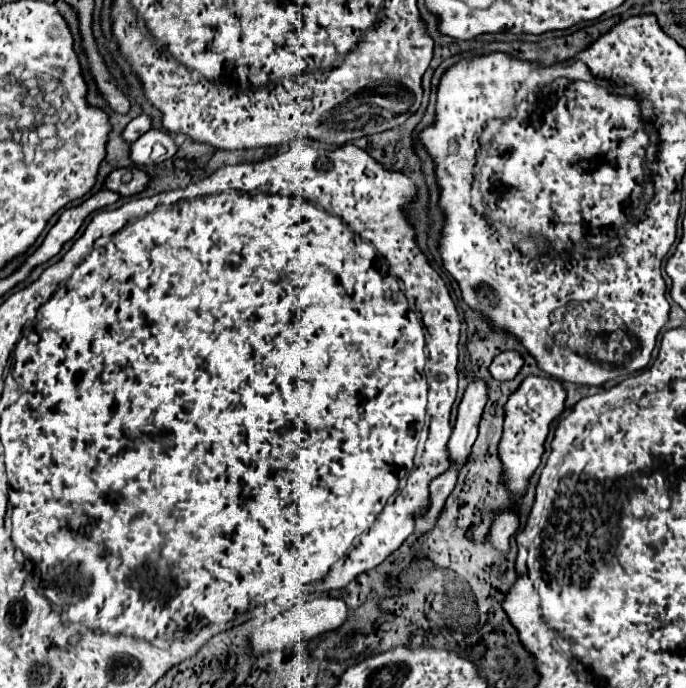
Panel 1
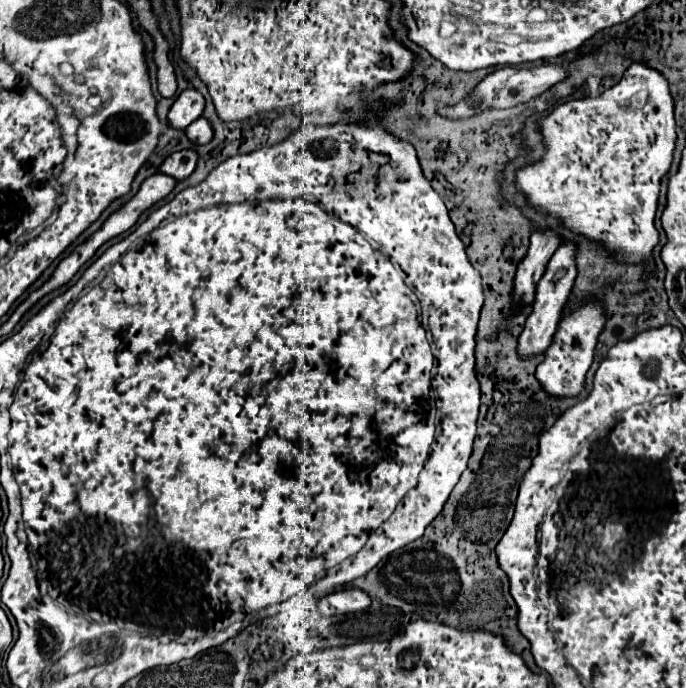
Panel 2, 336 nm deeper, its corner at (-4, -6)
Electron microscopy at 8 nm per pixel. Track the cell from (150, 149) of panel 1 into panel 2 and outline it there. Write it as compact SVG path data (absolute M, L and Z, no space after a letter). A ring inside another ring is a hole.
M200 116L198 120L194 120L188 128L186 128L186 134L188 134L188 138L194 142L194 144L208 144L210 140L212 140L212 134L214 134L214 130L212 130L212 126L210 126L210 122L204 118L204 116Z

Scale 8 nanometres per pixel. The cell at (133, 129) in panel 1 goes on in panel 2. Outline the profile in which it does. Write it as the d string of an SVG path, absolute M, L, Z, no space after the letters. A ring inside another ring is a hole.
M196 88L184 90L184 92L176 98L174 106L170 108L170 114L168 114L170 124L172 124L174 128L182 128L182 130L184 130L186 126L190 126L190 122L194 122L196 118L202 116L204 104L206 104L206 100L204 100L204 96L202 96Z

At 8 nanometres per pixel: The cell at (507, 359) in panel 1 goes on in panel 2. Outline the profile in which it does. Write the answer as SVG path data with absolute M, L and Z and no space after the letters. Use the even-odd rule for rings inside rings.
M562 242L558 246L558 250L554 252L554 256L550 258L548 266L546 266L546 272L544 276L540 278L538 286L536 286L536 296L534 296L534 302L532 302L532 314L528 316L526 320L526 326L520 334L520 340L518 340L518 350L520 350L520 356L522 358L532 358L540 352L544 352L550 342L552 342L552 336L558 328L558 322L562 320L562 308L572 292L572 286L574 286L574 280L576 280L576 242Z

